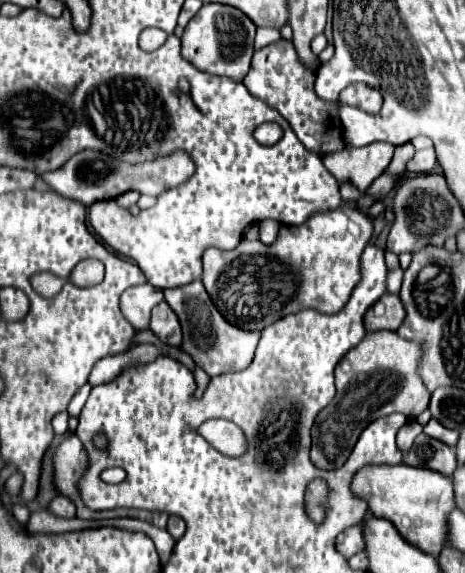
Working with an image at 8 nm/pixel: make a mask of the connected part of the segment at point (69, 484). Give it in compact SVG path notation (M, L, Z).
M75 433L65 437L53 453L53 483L59 495L71 499L77 507L79 519L101 519L101 511L91 511L83 505L77 481L85 469L85 449Z

